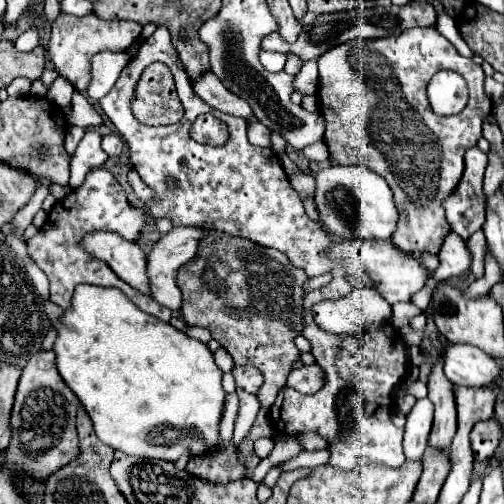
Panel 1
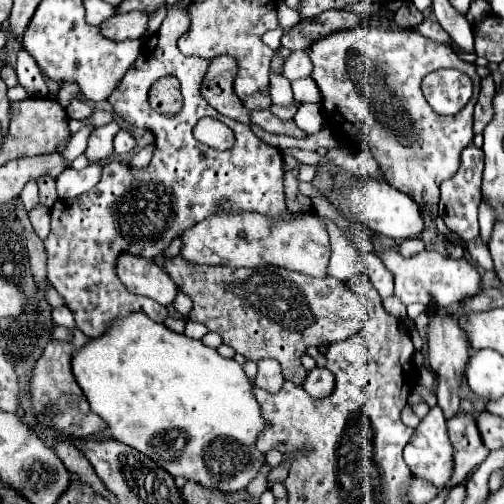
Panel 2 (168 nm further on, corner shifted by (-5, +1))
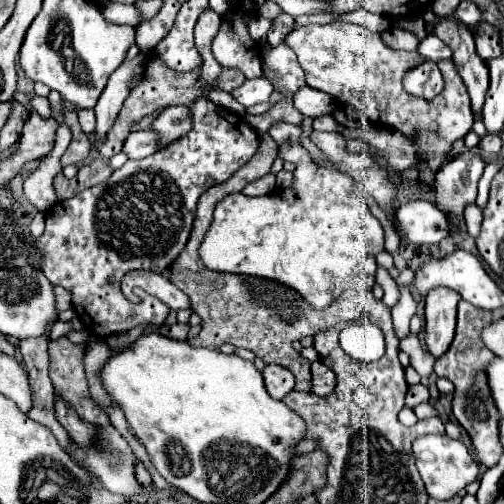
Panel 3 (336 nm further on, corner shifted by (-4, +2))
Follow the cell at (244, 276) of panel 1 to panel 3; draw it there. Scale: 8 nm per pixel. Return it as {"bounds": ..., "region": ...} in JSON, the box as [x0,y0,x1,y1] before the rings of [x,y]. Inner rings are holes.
{"bounds":[169,134,363,392],"region":[[[269,134],[261,136],[261,154],[249,162],[249,166],[243,166],[233,178],[229,178],[223,184],[217,184],[209,188],[201,198],[196,209],[196,218],[193,230],[181,251],[177,260],[171,264],[171,276],[169,280],[189,294],[191,300],[191,310],[201,316],[201,332],[197,340],[191,340],[189,344],[193,346],[203,346],[217,350],[221,344],[233,344],[239,348],[247,348],[255,352],[259,358],[263,358],[267,364],[281,364],[289,368],[295,376],[295,390],[299,392],[309,392],[311,390],[311,372],[309,372],[309,360],[305,360],[299,352],[293,350],[293,342],[303,338],[303,336],[315,336],[321,330],[331,330],[337,322],[355,322],[361,318],[363,308],[357,304],[355,290],[345,290],[337,300],[335,306],[327,306],[321,310],[315,310],[299,292],[293,288],[265,280],[259,276],[241,276],[241,274],[225,274],[225,272],[213,272],[206,268],[199,258],[199,247],[204,238],[205,232],[211,224],[215,204],[225,198],[231,192],[241,192],[245,184],[265,176],[273,160],[279,154],[279,146],[269,138]]]}

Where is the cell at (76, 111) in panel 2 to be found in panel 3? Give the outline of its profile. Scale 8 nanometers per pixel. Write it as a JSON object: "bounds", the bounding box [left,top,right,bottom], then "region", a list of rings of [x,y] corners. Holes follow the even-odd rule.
{"bounds":[77,110,95,134],"region":[[[77,110],[77,114],[79,114],[79,124],[81,124],[83,132],[91,134],[93,126],[95,126],[95,114],[93,114],[93,110]]]}

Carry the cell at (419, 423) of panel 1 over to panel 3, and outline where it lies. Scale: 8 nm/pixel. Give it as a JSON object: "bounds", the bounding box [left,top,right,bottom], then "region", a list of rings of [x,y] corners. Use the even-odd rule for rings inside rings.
{"bounds":[413,434,479,500],"region":[[[427,434],[417,438],[413,442],[413,456],[415,456],[415,466],[425,482],[427,494],[437,500],[449,500],[453,494],[471,484],[479,474],[479,464],[473,454],[469,456],[467,446],[461,440],[449,438],[447,434]]]}

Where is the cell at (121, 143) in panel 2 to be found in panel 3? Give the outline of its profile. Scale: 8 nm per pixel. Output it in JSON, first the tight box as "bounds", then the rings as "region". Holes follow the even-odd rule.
{"bounds":[123,130,157,160],"region":[[[137,130],[131,132],[123,144],[123,154],[127,154],[131,160],[147,158],[153,152],[157,152],[155,146],[155,132],[153,130]]]}

